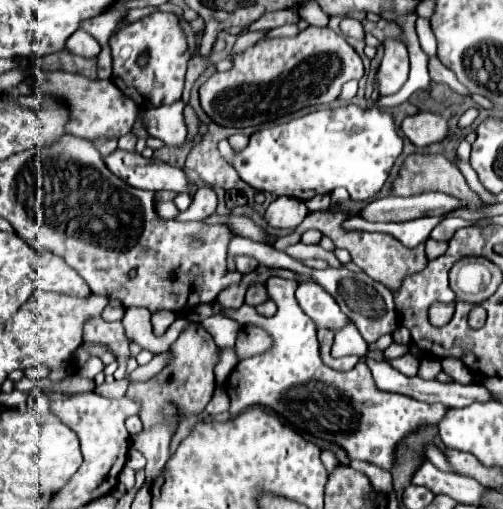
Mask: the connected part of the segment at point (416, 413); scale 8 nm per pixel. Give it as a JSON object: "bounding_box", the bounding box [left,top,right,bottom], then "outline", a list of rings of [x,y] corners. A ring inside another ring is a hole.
{"bounding_box":[191,278,447,470],"outline":[[[269,278],[265,286],[271,300],[275,300],[277,304],[277,314],[273,318],[259,316],[257,310],[247,304],[231,310],[223,308],[219,302],[213,302],[197,308],[197,312],[191,312],[191,320],[197,322],[217,312],[229,316],[231,320],[239,320],[241,314],[243,326],[259,326],[273,338],[271,350],[241,360],[231,372],[227,380],[231,416],[237,416],[249,406],[269,406],[293,428],[337,442],[345,448],[351,460],[363,460],[391,470],[395,444],[405,434],[413,432],[423,424],[439,424],[447,408],[443,404],[427,404],[403,394],[379,390],[365,362],[359,362],[349,372],[337,372],[333,368],[327,368],[319,358],[315,324],[313,320],[309,320],[309,316],[305,316],[295,300],[297,280]]]}

